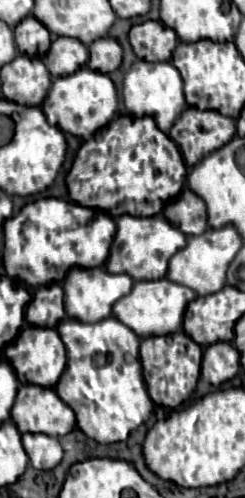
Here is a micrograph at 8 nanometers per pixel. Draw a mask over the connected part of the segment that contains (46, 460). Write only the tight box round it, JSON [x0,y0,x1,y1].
[22,434,62,470]

